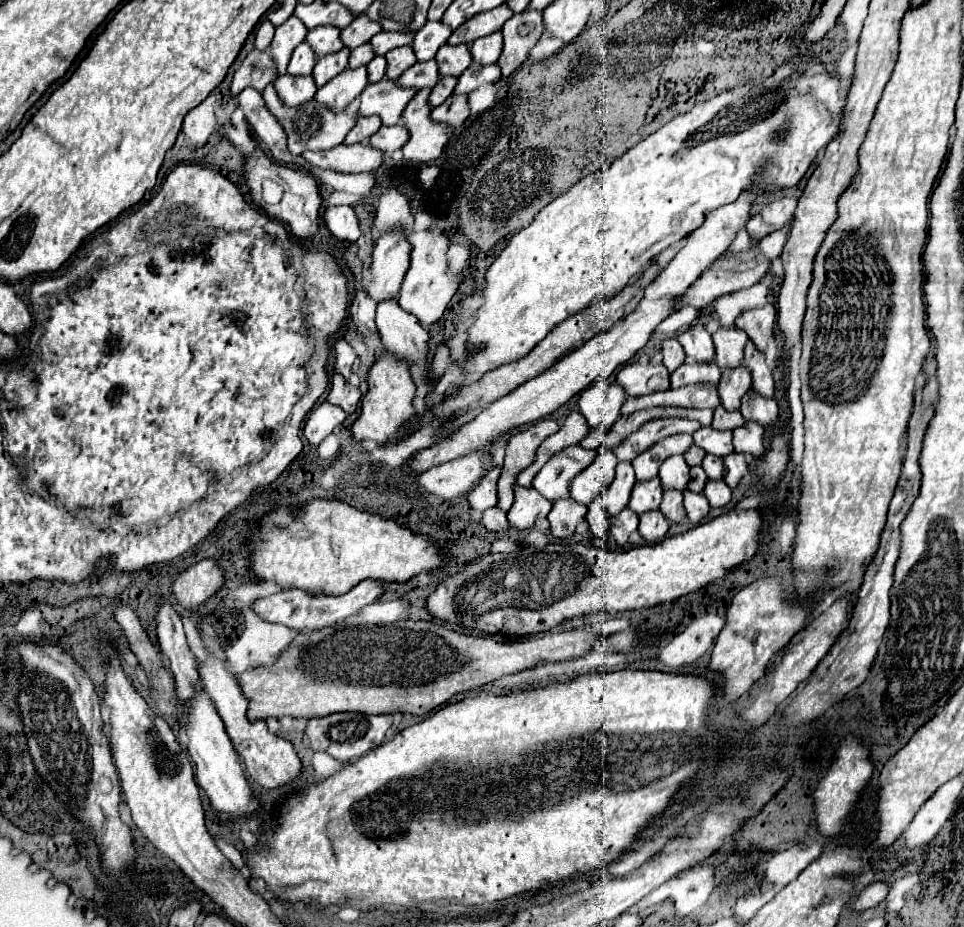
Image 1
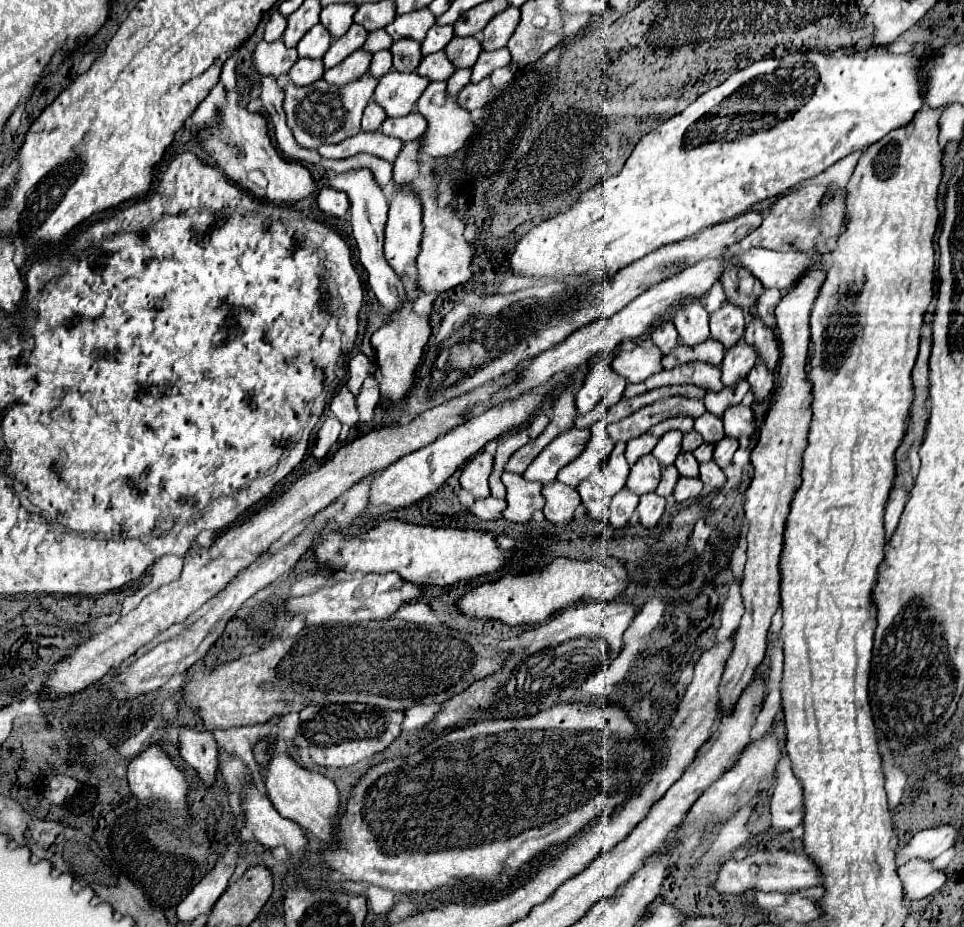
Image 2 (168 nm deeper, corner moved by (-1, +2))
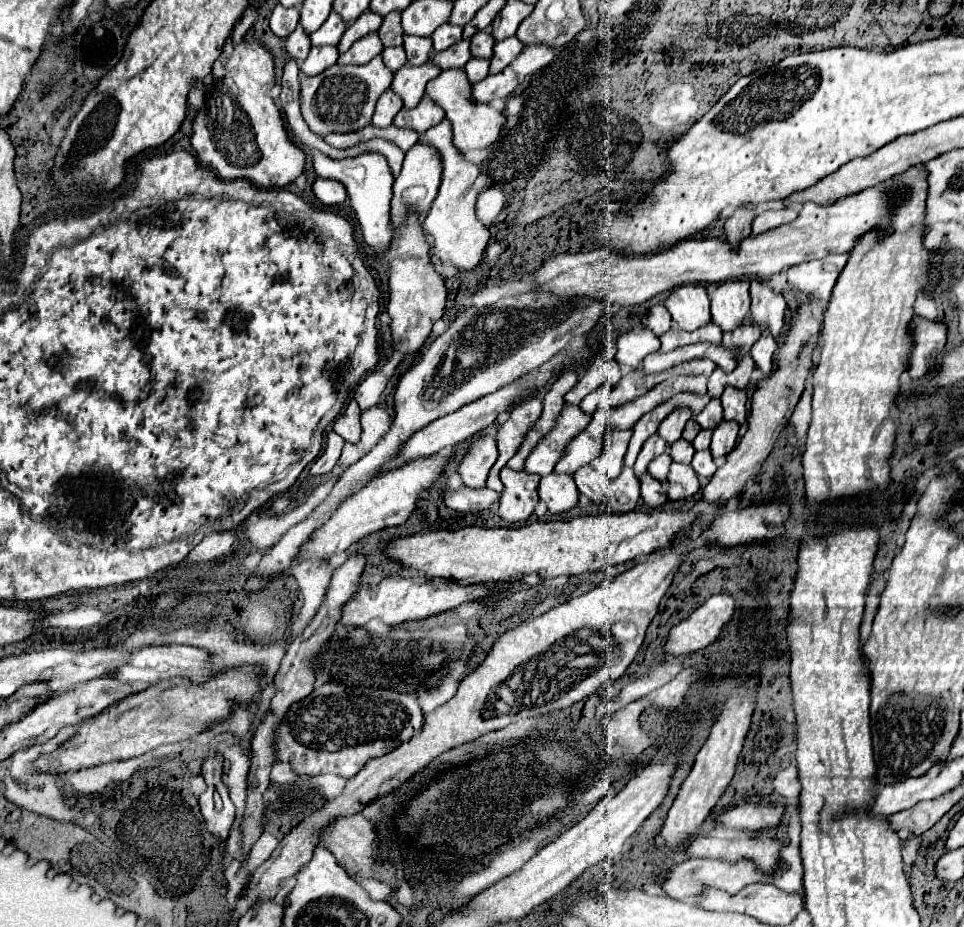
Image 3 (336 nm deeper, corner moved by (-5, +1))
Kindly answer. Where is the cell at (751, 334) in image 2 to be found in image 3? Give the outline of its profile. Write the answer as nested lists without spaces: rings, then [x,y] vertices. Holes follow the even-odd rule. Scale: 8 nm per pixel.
[[[754,278],[750,284],[750,298],[752,298],[752,320],[758,326],[770,328],[772,336],[778,340],[784,330],[784,310],[786,302],[782,294],[776,294],[772,288],[762,284],[762,280]]]

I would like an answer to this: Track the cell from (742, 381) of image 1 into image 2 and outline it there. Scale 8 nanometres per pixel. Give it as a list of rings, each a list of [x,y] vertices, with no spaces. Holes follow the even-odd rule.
[[[746,343],[734,345],[730,351],[726,351],[722,361],[722,383],[724,387],[734,387],[738,381],[746,379],[750,369],[758,363],[758,355],[754,355],[752,347],[746,347]]]

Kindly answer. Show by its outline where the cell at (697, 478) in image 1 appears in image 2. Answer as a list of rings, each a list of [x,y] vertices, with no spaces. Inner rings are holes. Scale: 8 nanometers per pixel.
[[[680,453],[674,465],[682,477],[698,477],[698,461],[692,453]]]

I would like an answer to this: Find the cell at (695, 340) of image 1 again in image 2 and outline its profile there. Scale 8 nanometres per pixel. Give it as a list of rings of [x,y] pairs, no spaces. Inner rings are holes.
[[[700,301],[686,303],[686,307],[678,307],[678,311],[674,313],[674,325],[680,335],[680,343],[686,347],[696,347],[710,339],[708,311]]]

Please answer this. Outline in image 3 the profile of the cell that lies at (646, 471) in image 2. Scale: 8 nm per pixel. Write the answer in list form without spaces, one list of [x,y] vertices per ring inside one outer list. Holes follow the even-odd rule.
[[[652,434],[648,440],[646,440],[646,444],[642,446],[642,450],[640,450],[640,454],[638,454],[638,460],[636,460],[636,464],[634,464],[634,472],[636,472],[636,476],[640,476],[642,472],[646,472],[646,464],[654,458],[654,456],[660,456],[662,452],[666,452],[666,442],[658,436],[658,434]]]

